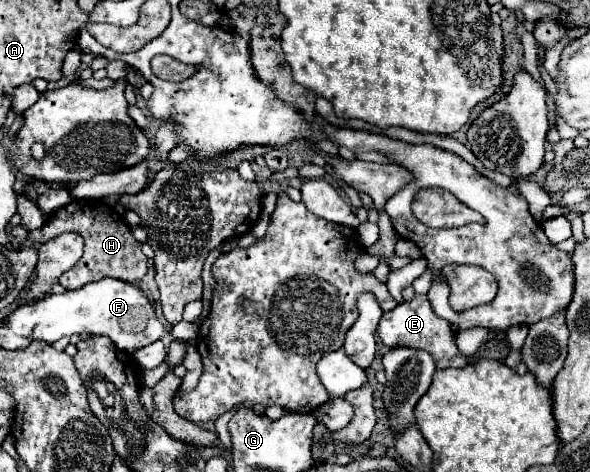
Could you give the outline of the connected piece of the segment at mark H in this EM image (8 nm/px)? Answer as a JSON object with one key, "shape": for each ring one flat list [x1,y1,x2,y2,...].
{"shape":[[99,199,71,201,65,207,61,207,59,211,55,211,41,229,31,231,29,241,31,243,47,243,49,239,53,239,53,235,61,235,67,231,75,231,83,237,85,251,83,251,83,257,75,263,75,267,65,271,59,277,59,283,65,289,79,289,85,283,99,281,103,277,113,277,113,279,121,279,127,283,137,283,147,273,147,257,141,251,141,243,133,239,131,229,125,223,125,219,119,213,115,213,109,203,99,201]]}

